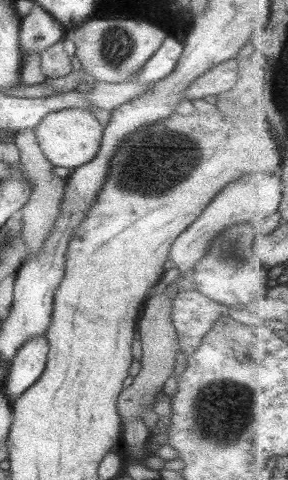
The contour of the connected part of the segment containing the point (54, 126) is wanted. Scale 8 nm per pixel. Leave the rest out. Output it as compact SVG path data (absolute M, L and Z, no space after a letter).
M66 108L47 114L34 128L36 142L41 154L54 167L66 167L73 170L79 165L88 163L99 148L103 127L89 109Z

